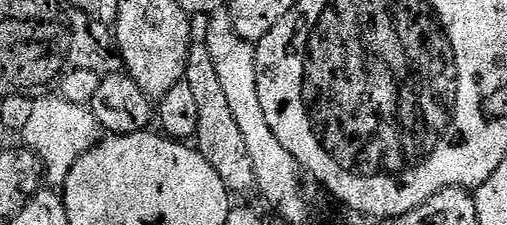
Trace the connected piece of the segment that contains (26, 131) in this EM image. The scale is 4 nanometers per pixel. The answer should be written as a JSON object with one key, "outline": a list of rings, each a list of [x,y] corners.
{"outline":[[[62,94],[36,97],[29,116],[22,121],[24,144],[57,182],[71,174],[75,162],[98,143],[99,125],[92,111],[84,104],[77,104]]]}

